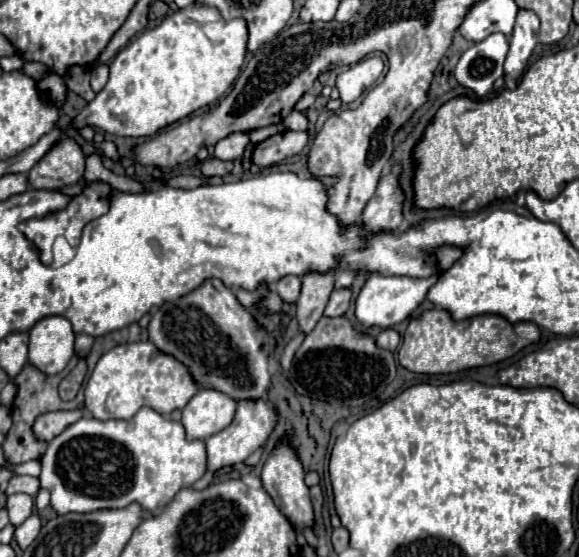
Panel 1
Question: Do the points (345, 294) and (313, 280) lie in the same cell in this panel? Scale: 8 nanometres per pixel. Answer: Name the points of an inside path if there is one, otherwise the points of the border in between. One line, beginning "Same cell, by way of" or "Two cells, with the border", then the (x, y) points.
Two cells, with the border (325, 314), (324, 311), (328, 306), (330, 295), (334, 290)

